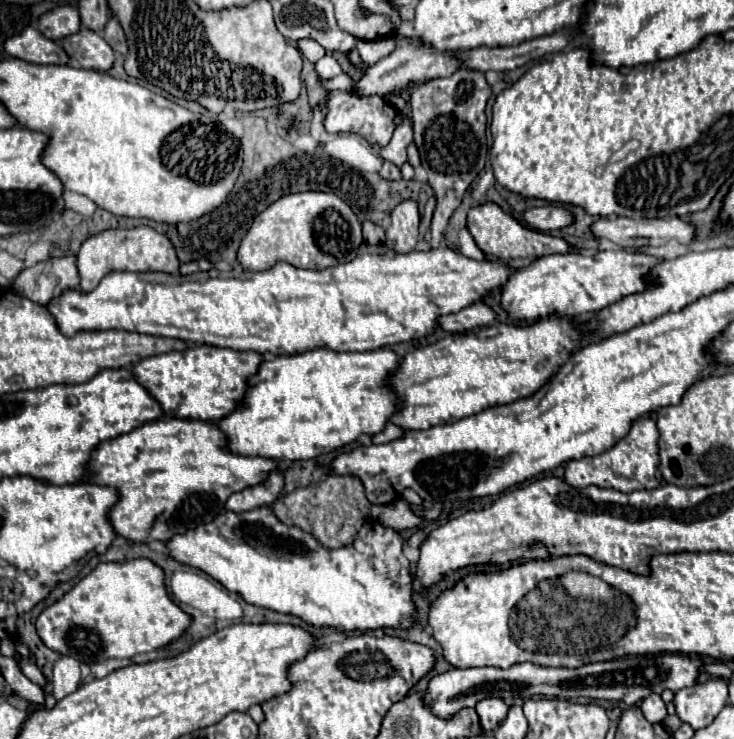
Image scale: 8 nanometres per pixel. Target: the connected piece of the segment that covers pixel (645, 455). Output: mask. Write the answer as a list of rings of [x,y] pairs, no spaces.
[[[638,418],[632,422],[630,432],[618,440],[610,450],[602,452],[594,458],[582,458],[574,462],[566,462],[564,480],[574,488],[586,488],[590,484],[600,488],[614,488],[620,492],[634,492],[644,488],[658,488],[664,484],[658,472],[658,428],[650,418]]]

